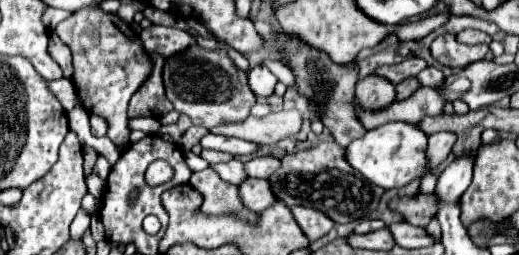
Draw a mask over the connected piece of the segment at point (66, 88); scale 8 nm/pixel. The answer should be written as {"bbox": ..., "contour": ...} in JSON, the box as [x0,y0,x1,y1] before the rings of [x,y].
{"bbox":[53,78,77,112],"contour":[[[61,78],[61,80],[55,84],[53,92],[55,92],[55,96],[59,98],[59,102],[63,104],[63,108],[65,108],[67,112],[75,106],[75,102],[77,102],[77,98],[75,98],[75,88],[73,88],[73,84],[71,84],[69,80]]]}

